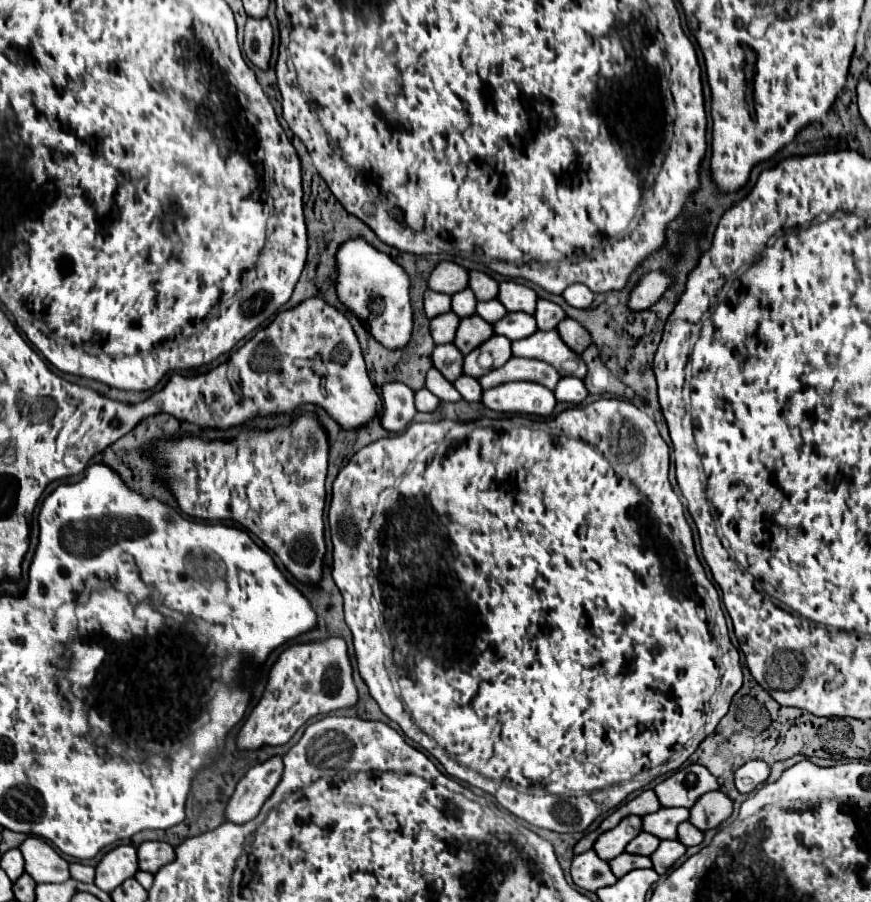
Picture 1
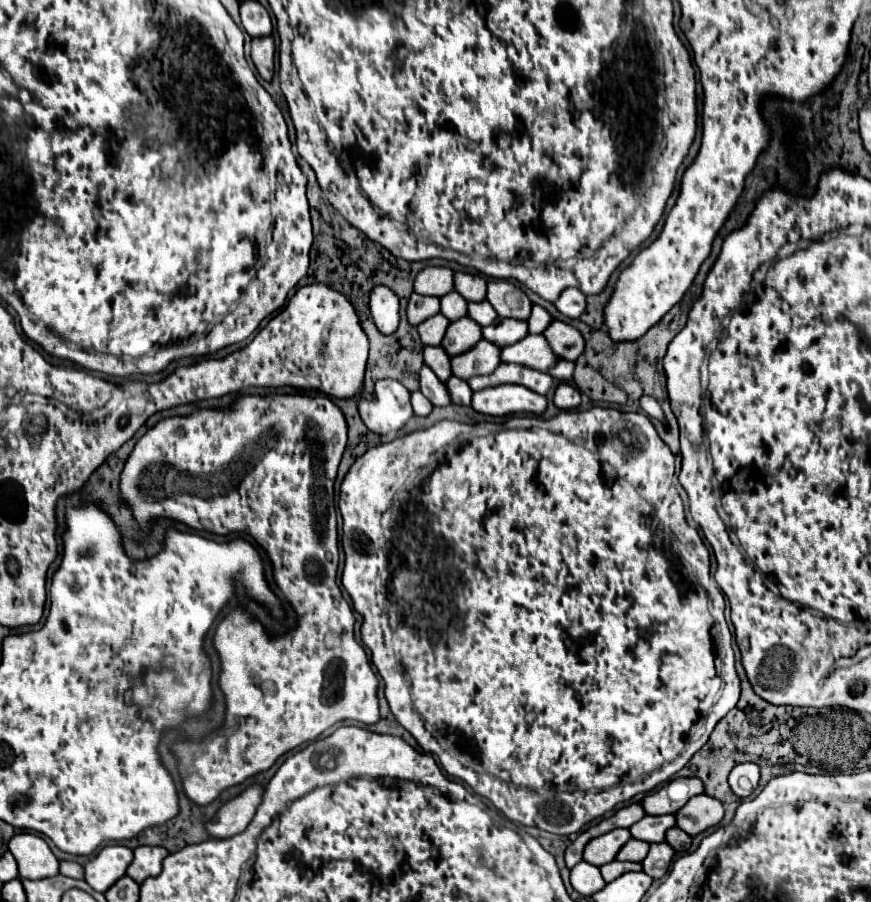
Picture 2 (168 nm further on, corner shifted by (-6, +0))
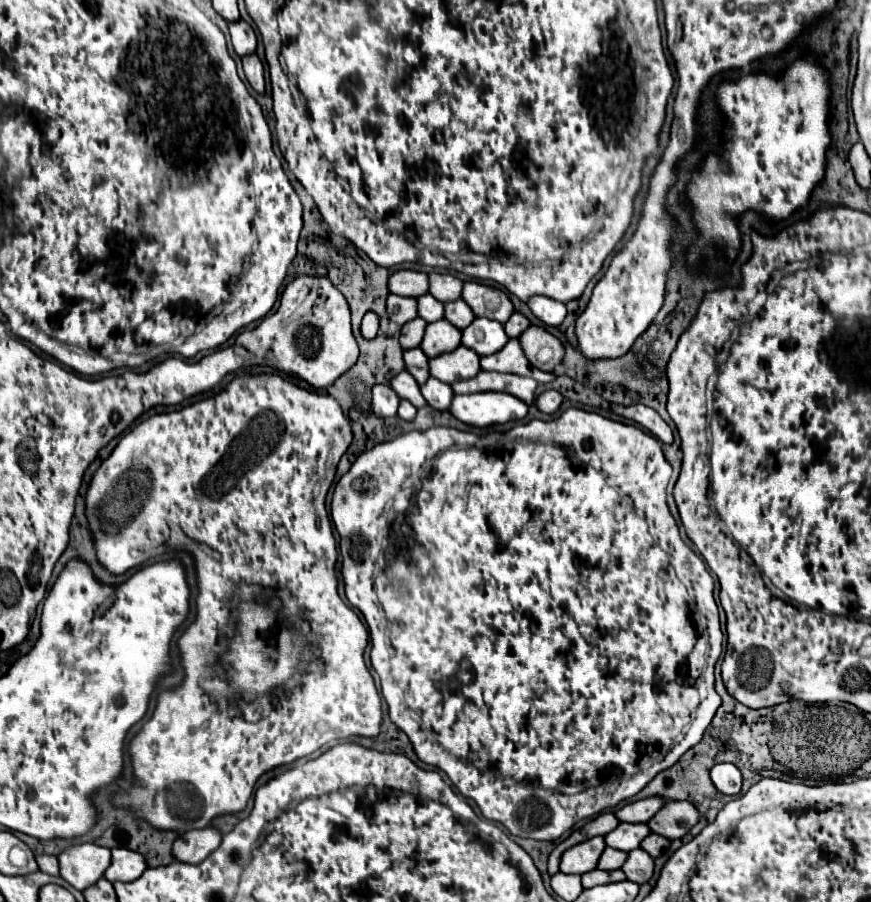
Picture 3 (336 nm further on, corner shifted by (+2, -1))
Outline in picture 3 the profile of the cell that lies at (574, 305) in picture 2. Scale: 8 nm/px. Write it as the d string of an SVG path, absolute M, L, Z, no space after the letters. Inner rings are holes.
M531 296L527 300L527 306L545 326L559 326L567 314L565 304L545 296Z

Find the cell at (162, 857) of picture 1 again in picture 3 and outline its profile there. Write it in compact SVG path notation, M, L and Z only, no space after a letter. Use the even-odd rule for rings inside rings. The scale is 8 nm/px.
M113 848L111 850L111 866L105 870L105 878L109 882L121 880L131 882L143 874L147 864L143 864L143 856L137 852L127 852L127 848Z

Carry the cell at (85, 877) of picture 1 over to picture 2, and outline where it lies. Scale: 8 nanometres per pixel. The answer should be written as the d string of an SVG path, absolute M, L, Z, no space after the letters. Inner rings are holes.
M61 861L61 873L67 877L73 877L73 879L83 879L83 875L85 875L83 867L75 861Z

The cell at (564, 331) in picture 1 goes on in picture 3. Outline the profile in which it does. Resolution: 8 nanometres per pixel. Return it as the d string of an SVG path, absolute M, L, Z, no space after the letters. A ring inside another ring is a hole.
M529 326L519 336L519 344L521 344L529 364L543 372L553 372L555 366L561 364L563 344L553 334L549 334L545 328Z

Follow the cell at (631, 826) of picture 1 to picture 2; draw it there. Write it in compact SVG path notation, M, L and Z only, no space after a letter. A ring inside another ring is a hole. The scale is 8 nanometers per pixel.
M625 827L613 829L613 831L609 831L609 833L601 835L601 837L591 839L591 841L587 843L587 847L585 847L583 859L585 859L587 863L597 865L597 867L607 865L607 863L611 863L611 861L617 857L619 849L621 849L629 839L631 839L629 829L625 829Z

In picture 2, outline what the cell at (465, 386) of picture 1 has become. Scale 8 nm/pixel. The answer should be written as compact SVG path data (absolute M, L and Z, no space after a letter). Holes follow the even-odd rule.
M451 377L451 379L447 381L447 387L449 387L449 391L451 391L453 403L457 403L457 405L469 405L469 403L471 403L473 391L471 391L471 387L467 385L467 381L463 381L463 379L459 379L459 377Z

